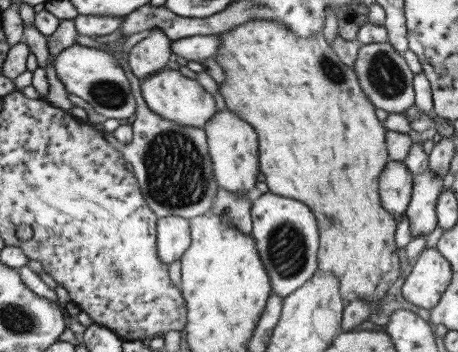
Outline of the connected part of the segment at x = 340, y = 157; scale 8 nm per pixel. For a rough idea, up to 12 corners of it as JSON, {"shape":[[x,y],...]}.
{"shape":[[321,33],[218,34],[268,192],[341,302],[398,277],[385,127]]}

